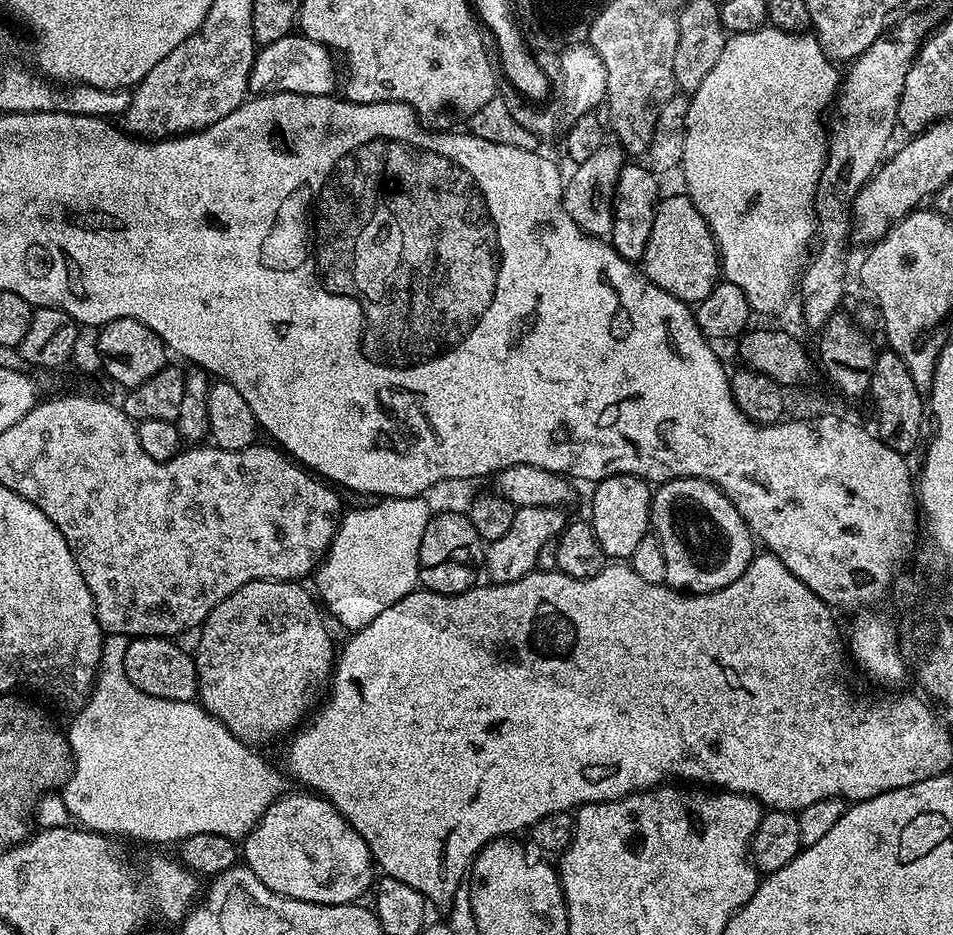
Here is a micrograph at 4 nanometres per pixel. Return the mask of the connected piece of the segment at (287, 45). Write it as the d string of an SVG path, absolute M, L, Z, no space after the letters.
M293 34L286 38L278 38L278 42L265 44L256 53L256 61L252 63L248 90L252 94L291 94L293 96L332 96L337 91L336 68L332 65L333 53L323 44L308 39L303 34Z

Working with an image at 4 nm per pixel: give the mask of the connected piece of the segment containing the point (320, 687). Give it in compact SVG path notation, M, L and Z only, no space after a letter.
M255 580L250 582L246 586L234 590L234 594L230 594L222 602L218 602L218 606L214 606L214 610L210 610L210 614L204 619L204 623L199 629L200 649L194 652L199 679L199 703L214 718L222 721L243 744L258 746L256 744L264 744L267 740L274 739L275 736L286 735L285 737L287 737L293 730L299 729L301 727L300 719L308 711L311 713L317 707L318 701L325 695L326 689L329 687L334 675L334 665L338 659L337 645L332 645L332 636L328 633L328 628L324 625L323 618L320 617L322 608L318 603L317 597L313 593L312 597L303 588L304 586L303 583L289 582L287 580Z

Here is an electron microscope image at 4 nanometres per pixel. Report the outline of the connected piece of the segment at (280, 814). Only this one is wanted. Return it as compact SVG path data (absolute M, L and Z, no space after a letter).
M286 794L273 802L254 829L245 836L244 846L242 844L243 859L246 858L247 867L254 870L264 885L283 896L309 901L311 904L355 903L369 887L369 890L373 887L376 863L368 843L328 800L322 796L306 794Z

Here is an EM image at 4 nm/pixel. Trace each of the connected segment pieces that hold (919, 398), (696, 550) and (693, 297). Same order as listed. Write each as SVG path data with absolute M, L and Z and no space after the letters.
M877 351L871 375L870 399L876 403L876 412L880 415L874 431L886 446L898 453L909 454L908 452L915 450L916 443L920 440L920 431L924 428L925 397L918 390L918 386L914 386L914 378L910 378L910 370L906 370L906 362L902 362L897 352Z
M687 476L681 480L663 481L652 493L652 520L660 523L658 539L666 554L667 583L685 594L716 592L719 588L730 586L730 582L748 569L754 555L754 537L742 514L738 514L725 492L709 480Z
M687 194L665 195L657 203L654 226L650 226L650 242L642 261L642 271L649 282L656 284L666 294L683 300L689 306L696 306L716 288L722 276L720 254L716 239L712 237L706 218L694 206Z

